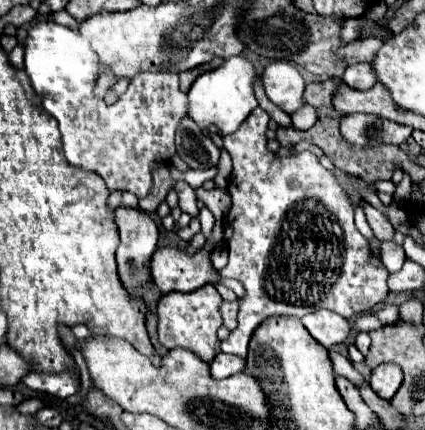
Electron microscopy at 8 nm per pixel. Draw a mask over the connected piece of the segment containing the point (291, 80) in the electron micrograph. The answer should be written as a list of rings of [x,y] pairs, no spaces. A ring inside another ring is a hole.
[[[270,62],[262,72],[262,84],[268,98],[286,114],[292,114],[304,106],[306,82],[290,62]]]

